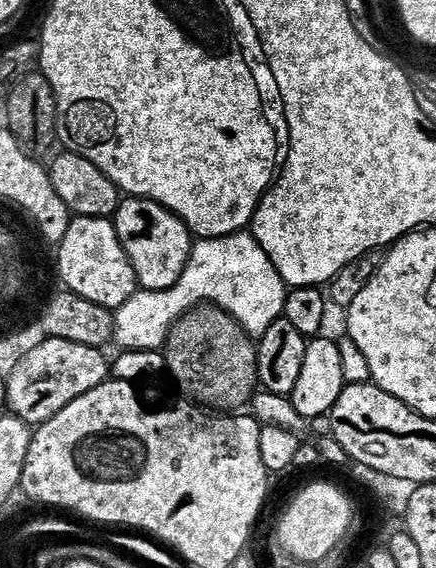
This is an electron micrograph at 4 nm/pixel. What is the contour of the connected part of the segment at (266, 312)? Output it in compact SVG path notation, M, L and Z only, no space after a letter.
M250 231L235 232L231 236L222 236L212 240L200 239L192 247L191 256L187 259L185 270L179 281L171 288L160 292L146 290L136 291L122 306L113 312L113 340L119 343L123 350L159 350L166 345L167 334L171 327L192 308L199 305L214 306L222 312L227 312L243 328L244 332L252 337L262 337L267 327L274 320L280 319L283 314L283 303L289 289L279 275L275 267L271 265L271 259L265 254L263 247L257 243Z

